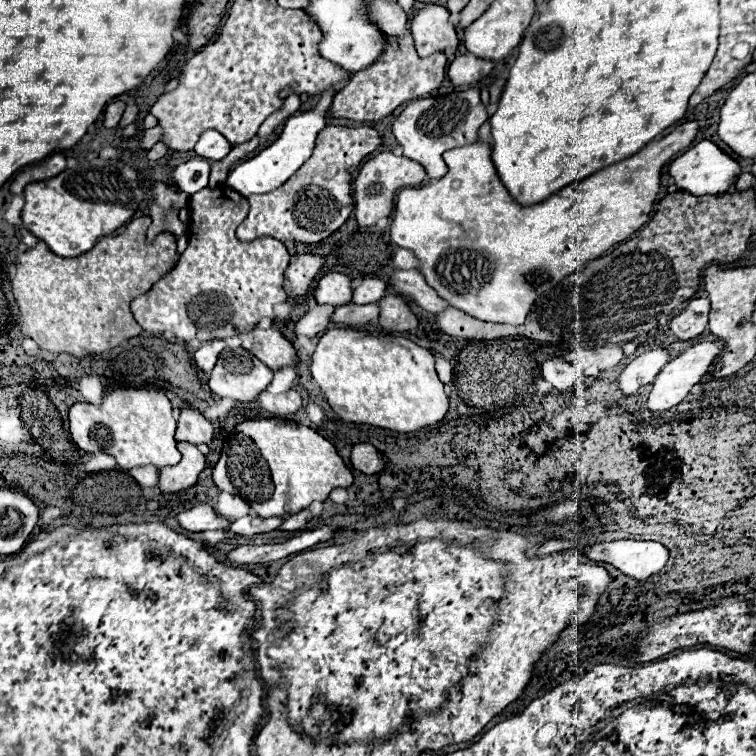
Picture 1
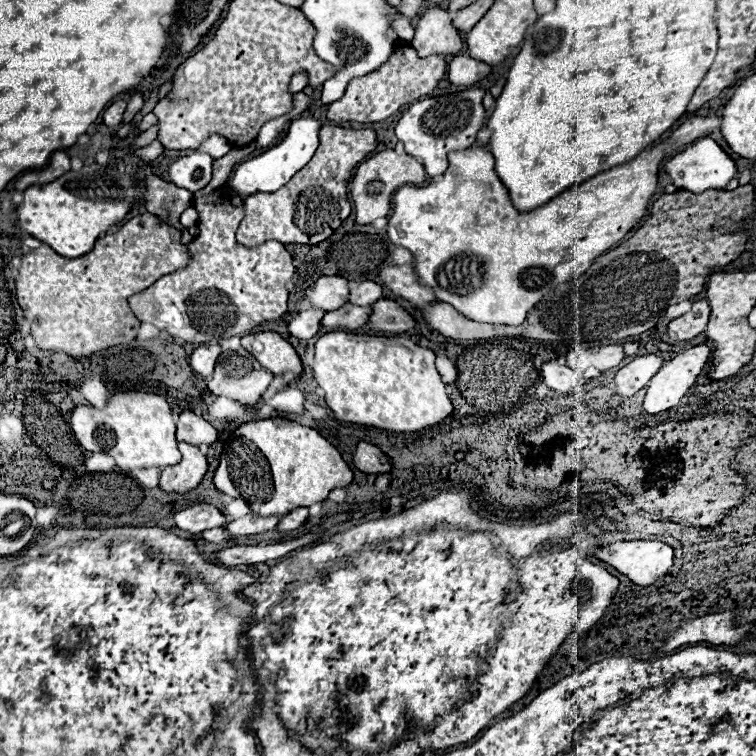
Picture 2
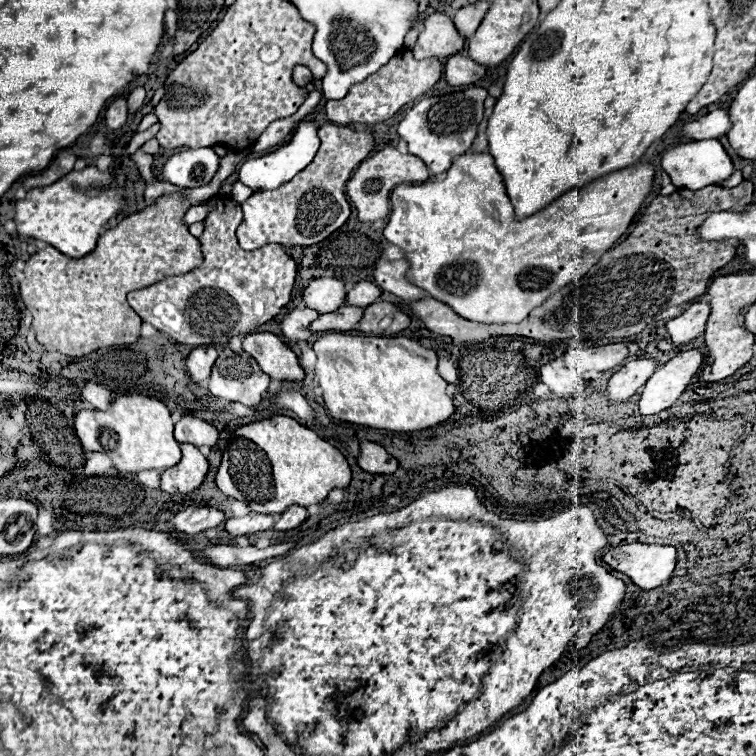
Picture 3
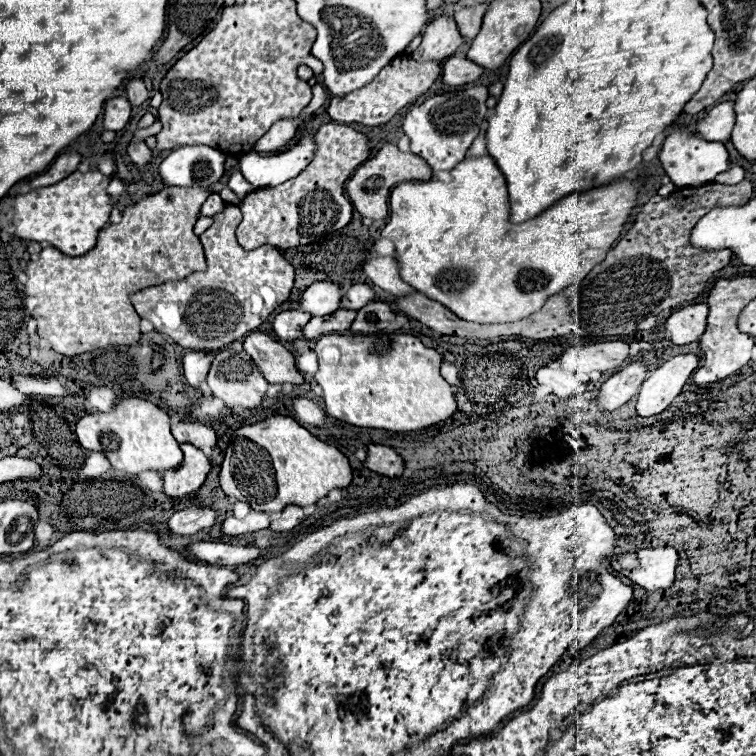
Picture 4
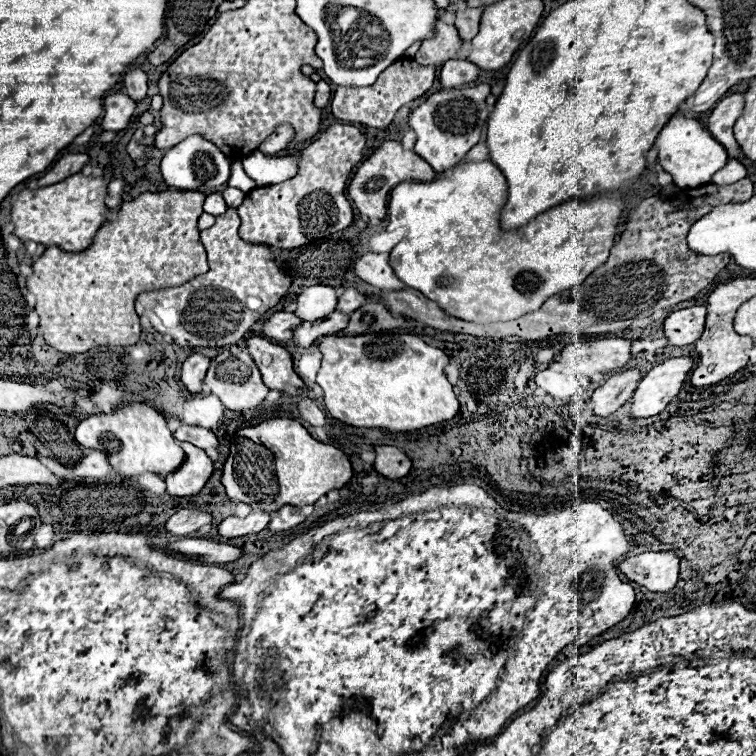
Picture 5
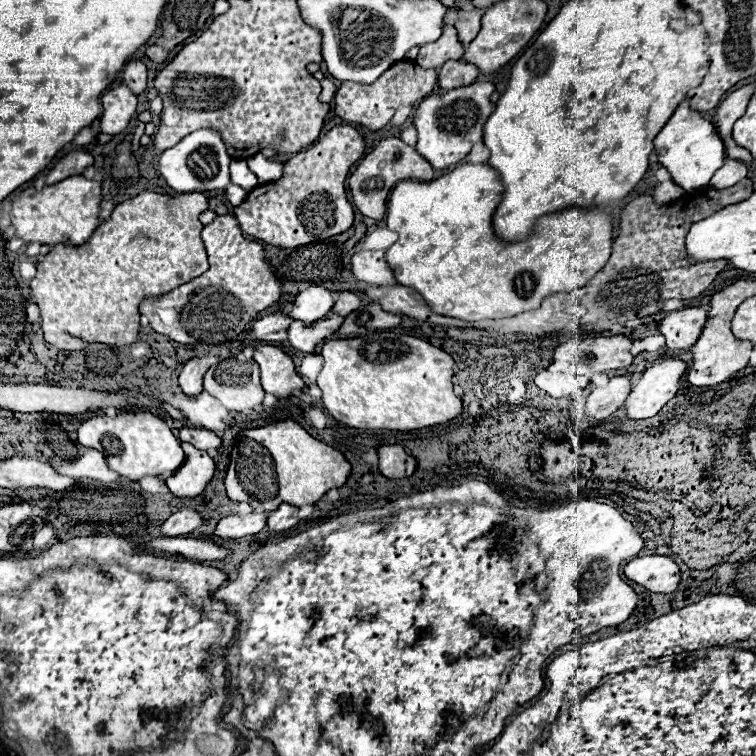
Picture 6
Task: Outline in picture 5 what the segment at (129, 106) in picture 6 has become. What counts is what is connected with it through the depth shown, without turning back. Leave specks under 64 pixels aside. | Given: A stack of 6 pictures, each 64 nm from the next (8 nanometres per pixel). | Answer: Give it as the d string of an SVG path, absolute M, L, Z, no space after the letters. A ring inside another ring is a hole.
M122 92L110 94L104 98L104 118L102 128L108 132L120 132L128 126L132 114L134 114L136 102Z

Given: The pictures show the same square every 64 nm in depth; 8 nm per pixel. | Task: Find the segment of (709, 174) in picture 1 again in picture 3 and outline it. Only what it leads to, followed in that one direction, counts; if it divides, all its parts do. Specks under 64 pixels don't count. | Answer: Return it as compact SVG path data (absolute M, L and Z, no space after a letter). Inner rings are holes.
M692 140L692 142L672 142L662 152L662 168L672 178L678 188L700 190L708 184L720 184L732 174L732 160L718 140Z

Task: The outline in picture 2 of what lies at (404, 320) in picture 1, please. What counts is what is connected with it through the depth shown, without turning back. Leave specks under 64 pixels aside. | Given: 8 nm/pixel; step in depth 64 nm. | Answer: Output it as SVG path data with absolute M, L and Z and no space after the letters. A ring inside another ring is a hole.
M380 298L380 302L372 304L372 314L366 324L378 332L406 332L414 326L414 318L394 300Z

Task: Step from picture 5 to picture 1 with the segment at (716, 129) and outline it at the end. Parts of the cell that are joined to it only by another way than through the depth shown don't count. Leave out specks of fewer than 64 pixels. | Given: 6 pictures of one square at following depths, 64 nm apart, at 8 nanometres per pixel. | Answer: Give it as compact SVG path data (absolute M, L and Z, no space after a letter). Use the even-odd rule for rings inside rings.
M686 122L682 126L678 126L674 132L670 132L666 138L658 140L658 142L650 142L648 146L644 146L638 154L622 160L622 162L616 162L614 166L608 166L592 176L588 176L586 180L582 182L574 182L566 188L562 188L560 192L556 192L554 196L550 196L548 200L540 202L540 204L532 204L532 206L518 206L510 192L504 188L504 184L500 182L496 170L494 170L494 164L490 160L490 144L484 144L484 142L474 142L474 144L468 144L468 146L462 146L462 148L454 148L454 150L448 150L444 152L444 160L448 164L448 172L446 176L442 176L438 182L430 184L430 186L424 186L424 188L402 188L398 192L398 198L396 198L396 210L394 210L394 218L392 218L392 224L390 224L390 238L394 244L402 246L402 248L408 248L414 252L416 258L420 258L420 272L422 276L426 278L428 286L432 286L440 298L444 298L446 302L450 302L450 306L454 308L460 308L462 312L466 312L468 316L472 318L478 318L482 322L494 322L494 324L522 324L526 314L530 312L532 304L536 302L536 298L552 288L554 284L558 284L560 280L564 280L568 274L574 274L578 270L582 270L584 264L588 264L590 260L596 260L600 258L610 246L614 246L616 242L622 242L626 240L628 236L632 236L640 226L644 226L648 220L650 220L650 210L652 210L652 204L654 200L657 200L658 190L660 190L660 179L662 175L662 168L666 162L670 162L678 153L685 151L692 144L692 140L696 138L698 134L698 122Z

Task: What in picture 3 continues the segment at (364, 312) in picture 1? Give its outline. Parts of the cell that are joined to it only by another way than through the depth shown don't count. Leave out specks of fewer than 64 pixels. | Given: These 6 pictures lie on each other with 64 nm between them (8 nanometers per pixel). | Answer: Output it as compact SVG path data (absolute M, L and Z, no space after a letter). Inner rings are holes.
M340 306L336 312L322 314L320 318L316 318L316 322L310 324L310 332L318 334L318 332L332 332L332 330L352 330L362 318L362 312L364 308Z

